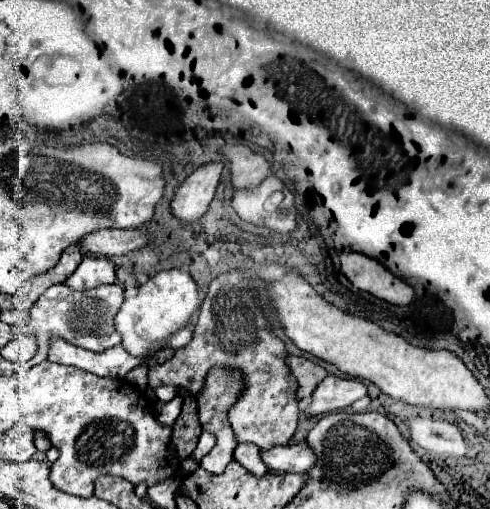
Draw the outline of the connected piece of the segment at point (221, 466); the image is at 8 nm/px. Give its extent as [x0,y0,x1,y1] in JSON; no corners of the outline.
[195,367,245,473]

